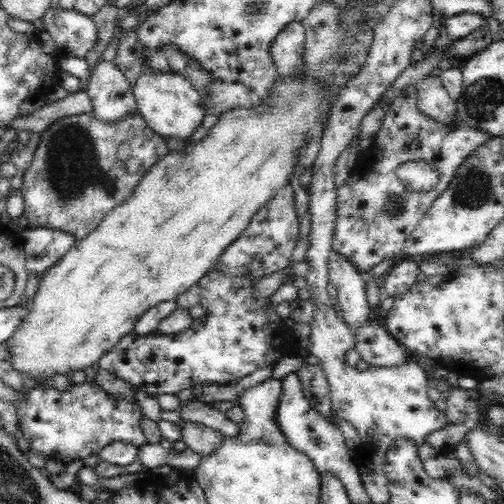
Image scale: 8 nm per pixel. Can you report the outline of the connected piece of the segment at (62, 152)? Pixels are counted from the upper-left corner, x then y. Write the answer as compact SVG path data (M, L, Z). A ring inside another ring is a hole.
M91 113L62 118L40 136L32 164L23 176L19 189L24 205L23 223L32 229L42 227L71 234L75 241L84 240L113 208L130 196L144 173L168 152L165 139L152 131L141 115L130 116L115 124L100 123ZM130 158L140 160L140 168L134 173L125 169L124 161L128 162Z

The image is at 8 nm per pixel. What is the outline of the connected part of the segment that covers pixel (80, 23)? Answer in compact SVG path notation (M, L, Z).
M50 8L44 16L45 32L50 33L58 50L66 57L86 59L99 42L98 28L89 16L76 10Z

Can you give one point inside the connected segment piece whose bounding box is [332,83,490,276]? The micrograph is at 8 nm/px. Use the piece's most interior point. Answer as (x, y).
(377, 212)

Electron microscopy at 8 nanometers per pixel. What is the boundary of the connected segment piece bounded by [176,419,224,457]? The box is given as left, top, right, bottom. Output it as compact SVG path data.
M181 419L178 420L176 426L180 428L182 442L192 450L202 453L203 457L210 454L221 443L224 437L219 431L208 428L200 423L188 422Z

